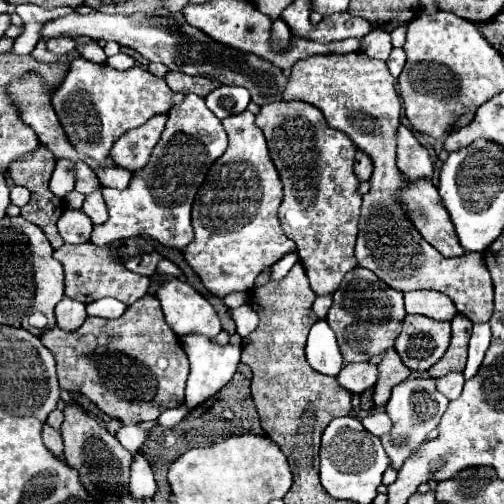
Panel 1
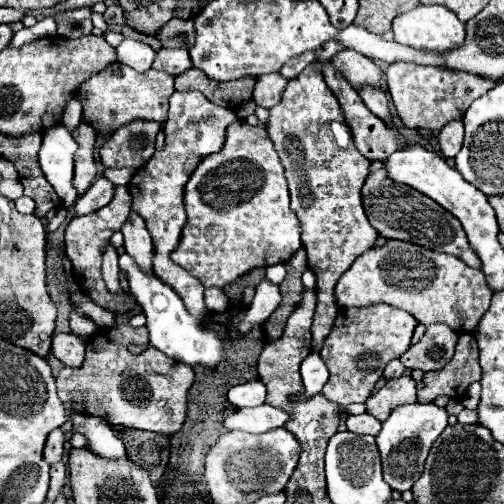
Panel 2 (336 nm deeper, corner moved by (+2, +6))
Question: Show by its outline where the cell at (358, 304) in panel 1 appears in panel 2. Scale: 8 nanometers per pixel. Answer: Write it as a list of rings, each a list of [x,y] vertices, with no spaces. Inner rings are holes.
[[[390,304],[346,308],[342,314],[342,326],[330,330],[320,350],[320,356],[330,370],[330,380],[324,384],[322,394],[340,406],[348,406],[354,402],[364,402],[370,396],[374,384],[380,380],[384,366],[390,360],[400,358],[406,348],[410,348],[416,318]]]

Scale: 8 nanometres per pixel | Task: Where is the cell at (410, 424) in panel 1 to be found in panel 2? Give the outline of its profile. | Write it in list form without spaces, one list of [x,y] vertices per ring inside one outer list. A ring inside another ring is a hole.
[[[420,402],[402,404],[390,412],[390,416],[382,422],[380,434],[376,436],[376,444],[382,456],[384,480],[390,484],[390,488],[398,492],[412,488],[412,484],[418,480],[418,476],[424,470],[424,462],[432,444],[442,434],[446,424],[448,424],[448,414],[444,408],[436,404],[420,404]]]

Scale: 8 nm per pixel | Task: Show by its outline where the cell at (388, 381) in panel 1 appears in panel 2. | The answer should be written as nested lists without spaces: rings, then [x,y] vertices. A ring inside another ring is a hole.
[[[400,376],[388,380],[374,396],[366,400],[366,412],[370,412],[380,422],[386,420],[386,416],[400,404],[416,402],[416,382],[412,376]]]

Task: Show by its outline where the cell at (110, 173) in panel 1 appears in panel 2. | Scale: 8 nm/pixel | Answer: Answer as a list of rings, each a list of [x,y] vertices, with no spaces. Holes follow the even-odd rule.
[[[106,168],[104,170],[104,176],[116,186],[126,186],[130,182],[132,174],[134,174],[132,168]]]

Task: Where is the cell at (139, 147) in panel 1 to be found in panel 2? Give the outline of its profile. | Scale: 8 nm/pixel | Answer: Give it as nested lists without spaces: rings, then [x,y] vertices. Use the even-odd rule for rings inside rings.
[[[136,120],[118,128],[100,148],[100,160],[106,168],[130,166],[142,168],[154,154],[154,140],[162,124]]]

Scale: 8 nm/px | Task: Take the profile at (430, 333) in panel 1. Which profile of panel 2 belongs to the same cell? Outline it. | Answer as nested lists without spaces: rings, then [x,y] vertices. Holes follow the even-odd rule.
[[[430,324],[420,338],[420,342],[412,344],[402,356],[400,362],[410,370],[440,370],[444,368],[454,354],[458,334],[450,330],[446,324]]]

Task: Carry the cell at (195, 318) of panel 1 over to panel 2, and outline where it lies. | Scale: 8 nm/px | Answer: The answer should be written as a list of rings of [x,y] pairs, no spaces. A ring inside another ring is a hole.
[[[136,212],[130,214],[128,222],[122,226],[124,234],[124,248],[126,254],[138,264],[138,268],[146,274],[154,274],[152,268],[152,258],[154,258],[154,244],[152,236],[146,230],[146,224],[142,218],[138,218]]]

